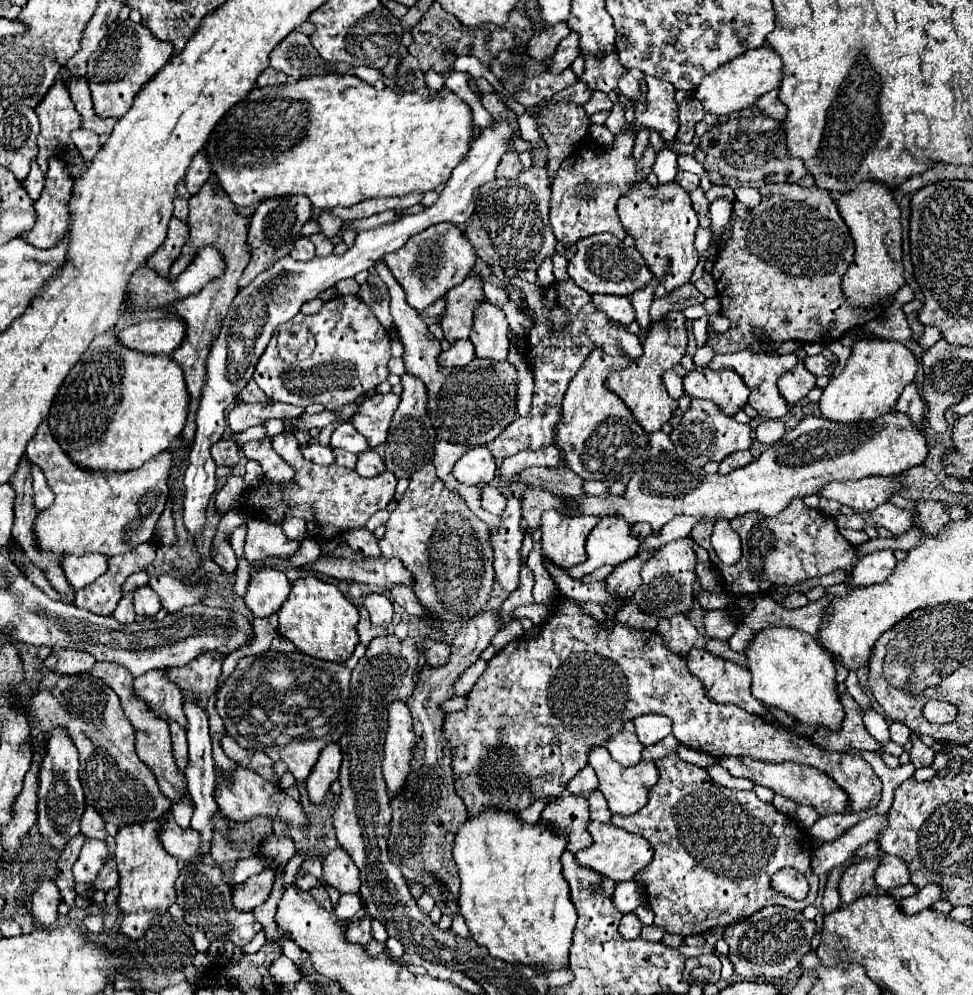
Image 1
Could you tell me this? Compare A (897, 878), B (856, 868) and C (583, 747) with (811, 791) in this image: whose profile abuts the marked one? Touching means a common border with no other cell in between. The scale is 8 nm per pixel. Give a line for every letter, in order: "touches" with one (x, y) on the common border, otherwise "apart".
A: apart
B: apart
C: touches (799, 764)

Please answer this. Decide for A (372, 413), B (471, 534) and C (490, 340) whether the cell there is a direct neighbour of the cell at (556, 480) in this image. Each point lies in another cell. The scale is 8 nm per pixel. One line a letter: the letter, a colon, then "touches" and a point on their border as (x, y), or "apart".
A: apart
B: apart
C: apart

